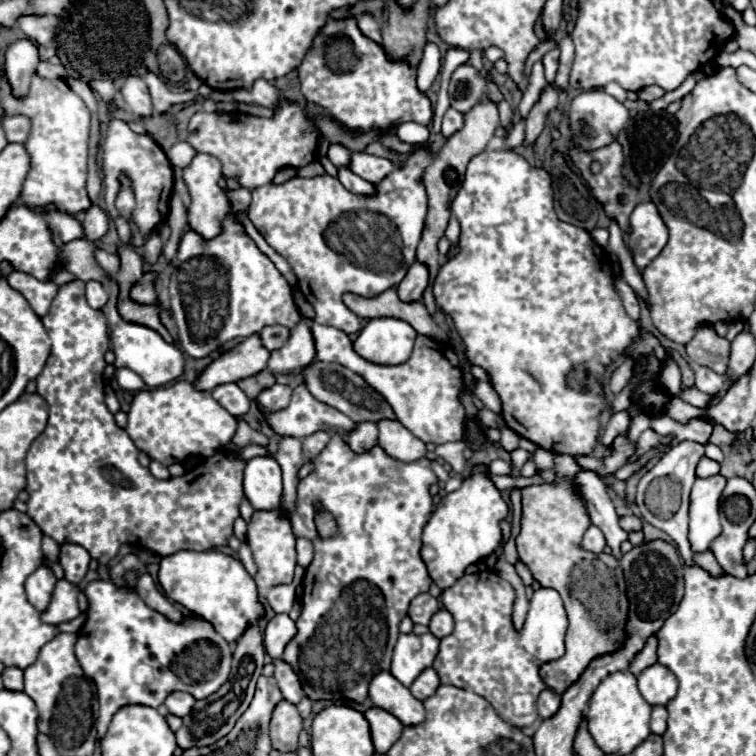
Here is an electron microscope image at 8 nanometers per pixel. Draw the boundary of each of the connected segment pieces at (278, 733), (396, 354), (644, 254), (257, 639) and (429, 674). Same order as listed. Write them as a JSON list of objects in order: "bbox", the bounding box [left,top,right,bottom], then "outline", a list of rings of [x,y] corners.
[{"bbox":[269,700,303,752],"outline":[[[281,700],[275,710],[273,718],[269,724],[269,734],[271,734],[271,744],[279,752],[295,752],[297,750],[297,738],[299,732],[303,730],[303,718],[297,712],[297,706]]]},{"bbox":[353,318,417,364],"outline":[[[373,318],[353,342],[355,352],[375,364],[403,364],[409,360],[417,332],[399,318]]]},{"bbox":[629,202,667,270],"outline":[[[641,202],[633,210],[629,224],[629,252],[633,254],[635,266],[645,270],[667,244],[667,226],[663,224],[653,202]]]},{"bbox":[233,626,265,672],"outline":[[[249,626],[245,630],[245,634],[237,640],[237,648],[235,648],[235,654],[233,654],[235,666],[239,666],[239,662],[245,656],[253,658],[255,664],[257,664],[257,670],[261,672],[261,668],[265,666],[265,648],[263,648],[263,636],[261,636],[257,626]]]},{"bbox":[409,668,439,700],"outline":[[[433,668],[423,670],[423,672],[415,678],[415,682],[409,686],[411,694],[413,694],[417,700],[429,698],[437,688],[439,688],[439,676],[437,676],[437,672],[435,672]]]}]

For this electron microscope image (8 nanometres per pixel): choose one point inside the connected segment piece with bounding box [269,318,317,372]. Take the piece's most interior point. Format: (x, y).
(300, 349)

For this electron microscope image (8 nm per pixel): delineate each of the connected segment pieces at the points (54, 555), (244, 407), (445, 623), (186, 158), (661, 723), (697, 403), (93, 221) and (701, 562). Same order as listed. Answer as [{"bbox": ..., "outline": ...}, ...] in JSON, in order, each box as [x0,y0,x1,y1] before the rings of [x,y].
[{"bbox":[43,536,61,562],"outline":[[[43,536],[43,554],[49,562],[59,562],[59,554],[61,554],[61,546],[53,540]]]},{"bbox":[211,384,251,418],"outline":[[[221,384],[211,394],[227,412],[231,412],[237,418],[251,408],[251,400],[245,396],[245,392],[237,384]]]},{"bbox":[429,608,453,638],"outline":[[[439,608],[439,610],[433,614],[431,622],[429,622],[429,630],[431,630],[437,638],[443,638],[443,636],[451,634],[451,632],[453,632],[453,616],[451,616],[451,612],[447,612],[445,608]]]},{"bbox":[167,142,197,168],"outline":[[[177,142],[177,144],[173,144],[171,150],[167,152],[167,158],[169,158],[169,162],[171,162],[173,166],[185,168],[195,154],[197,154],[197,152],[195,152],[187,142]]]},{"bbox":[651,706,667,734],"outline":[[[655,706],[651,714],[651,732],[653,734],[665,734],[667,730],[667,710],[663,706]]]},{"bbox":[677,388,711,408],"outline":[[[687,388],[687,390],[681,390],[677,396],[679,396],[681,400],[685,400],[687,404],[691,404],[691,406],[698,408],[708,406],[711,400],[711,396],[703,392],[699,392],[697,388]]]},{"bbox":[83,204,109,240],"outline":[[[93,204],[87,212],[85,212],[85,220],[83,220],[83,232],[87,240],[99,240],[109,228],[109,216],[105,214],[105,210],[99,208],[99,204]]]},{"bbox":[693,550,723,576],"outline":[[[705,550],[703,554],[693,554],[693,562],[697,566],[701,566],[703,570],[707,570],[713,576],[721,576],[723,568],[719,566],[719,562],[715,562],[715,556],[711,554],[711,550]]]}]

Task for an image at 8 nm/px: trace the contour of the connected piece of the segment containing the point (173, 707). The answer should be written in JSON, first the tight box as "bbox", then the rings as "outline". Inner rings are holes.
{"bbox":[165,692,195,718],"outline":[[[171,692],[171,694],[165,698],[167,710],[169,710],[171,714],[175,714],[175,716],[181,716],[181,718],[191,712],[193,704],[195,704],[195,698],[193,698],[191,694],[187,694],[187,692]]]}

